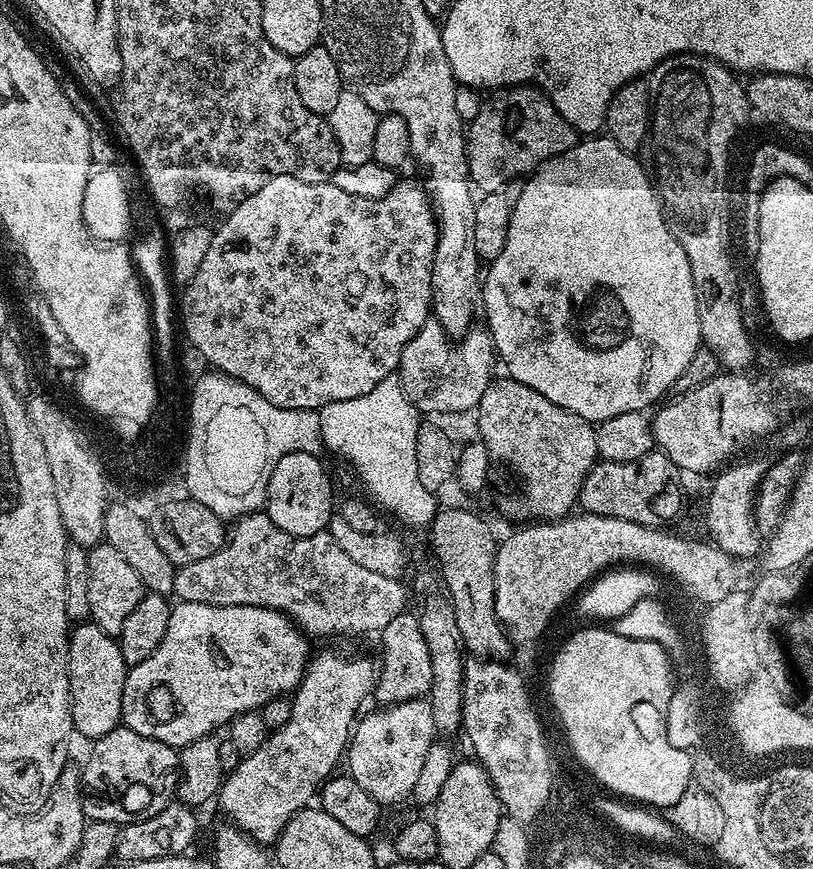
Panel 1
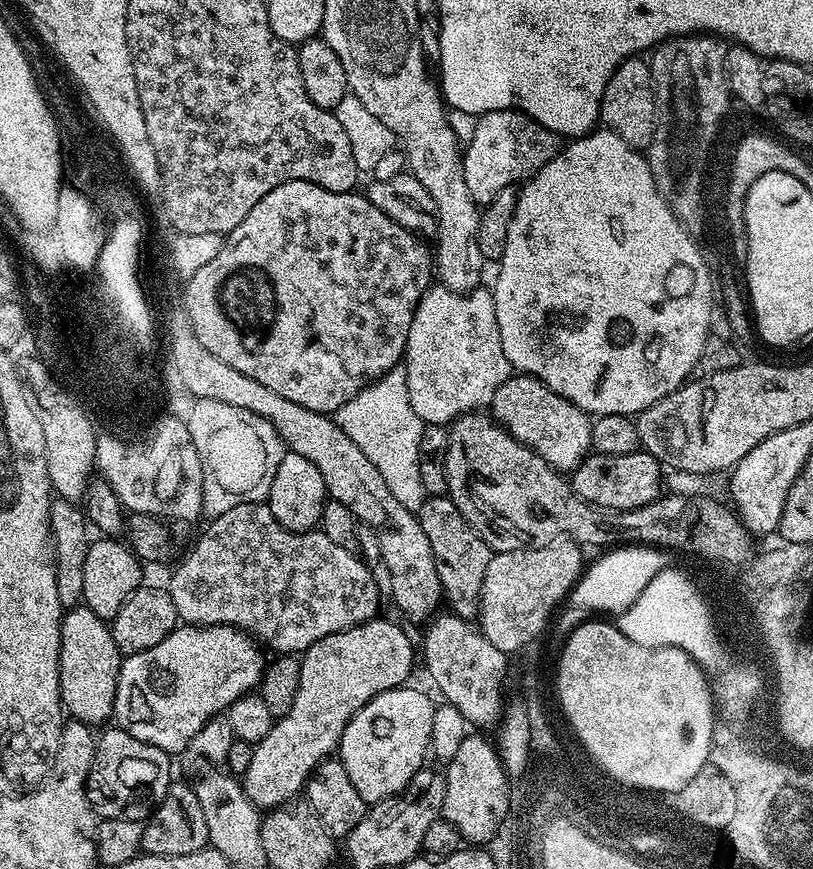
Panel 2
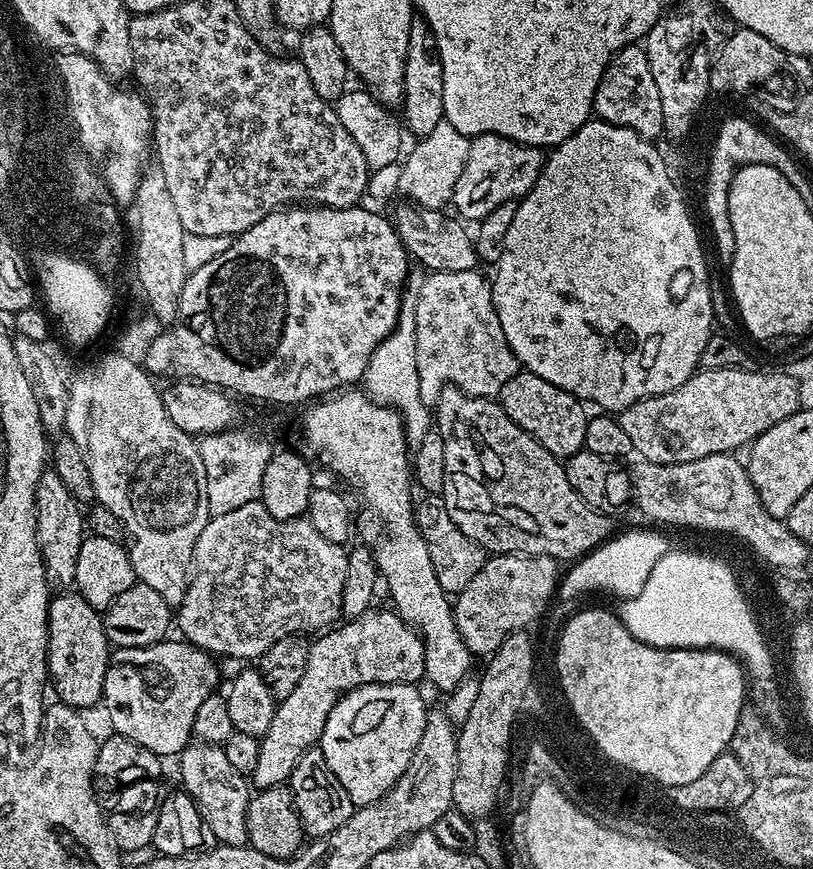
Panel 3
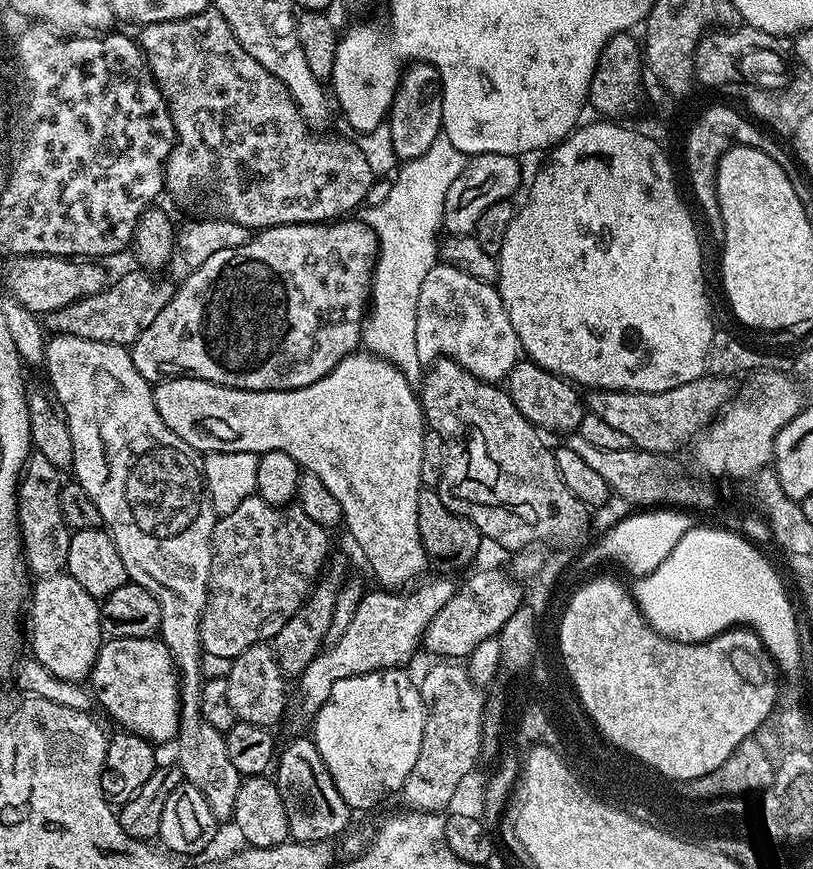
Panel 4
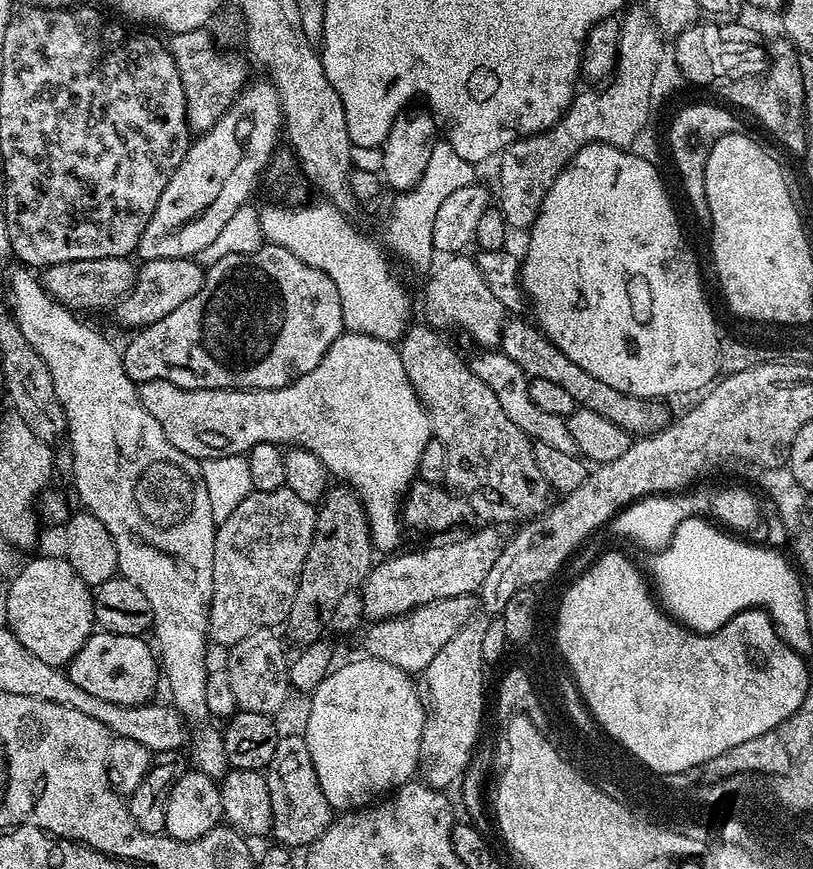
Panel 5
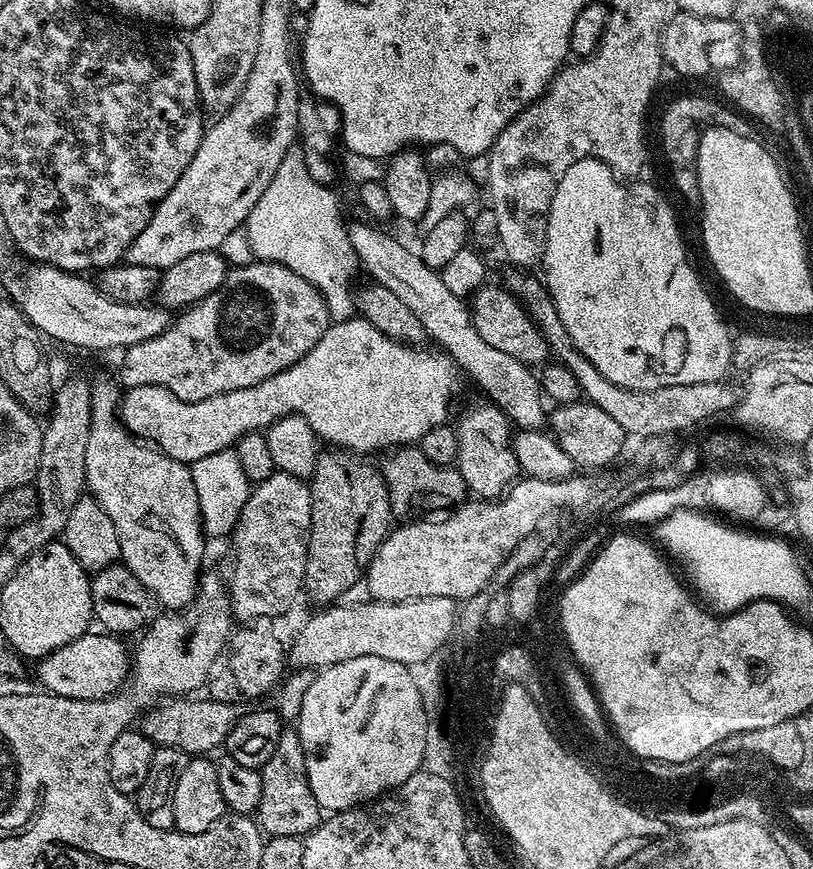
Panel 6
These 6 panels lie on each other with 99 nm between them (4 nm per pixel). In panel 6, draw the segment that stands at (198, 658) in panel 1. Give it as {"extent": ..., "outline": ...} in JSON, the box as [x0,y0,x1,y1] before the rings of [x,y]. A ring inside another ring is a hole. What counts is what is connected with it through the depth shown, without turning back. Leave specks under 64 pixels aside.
{"extent":[36,630,130,700],"outline":[[[89,630],[74,642],[54,650],[39,661],[36,676],[45,692],[75,700],[106,700],[124,687],[130,675],[130,652],[124,649],[123,639],[112,634]]]}

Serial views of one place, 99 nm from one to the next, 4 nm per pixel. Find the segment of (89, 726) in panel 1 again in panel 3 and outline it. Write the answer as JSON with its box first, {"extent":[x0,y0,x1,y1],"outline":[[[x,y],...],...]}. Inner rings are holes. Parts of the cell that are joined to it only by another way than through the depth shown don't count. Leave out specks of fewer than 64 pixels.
{"extent":[48,590,110,710],"outline":[[[69,590],[63,594],[53,595],[48,602],[48,680],[51,691],[52,688],[56,691],[55,699],[77,710],[92,708],[95,704],[97,707],[104,699],[109,655],[110,645],[101,613],[75,591]]]}

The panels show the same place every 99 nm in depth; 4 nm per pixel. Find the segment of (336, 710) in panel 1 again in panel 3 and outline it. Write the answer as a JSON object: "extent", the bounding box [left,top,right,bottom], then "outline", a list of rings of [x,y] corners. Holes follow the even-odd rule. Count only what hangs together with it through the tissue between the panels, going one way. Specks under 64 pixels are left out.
{"extent":[250,606,424,789],"outline":[[[372,606],[361,616],[317,635],[308,645],[306,670],[302,670],[298,687],[290,698],[277,703],[270,730],[259,737],[258,764],[250,775],[251,783],[262,789],[291,781],[298,758],[319,745],[326,718],[341,696],[364,684],[419,685],[424,679],[424,641],[395,611]]]}

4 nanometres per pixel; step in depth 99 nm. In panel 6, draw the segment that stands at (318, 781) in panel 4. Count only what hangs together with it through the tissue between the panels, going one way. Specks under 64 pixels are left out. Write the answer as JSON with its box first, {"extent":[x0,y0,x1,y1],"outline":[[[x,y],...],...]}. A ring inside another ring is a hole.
{"extent":[254,730,322,838],"outline":[[[294,730],[281,731],[274,752],[259,769],[259,773],[262,778],[261,802],[254,816],[265,837],[292,835],[303,838],[320,825],[322,810],[314,794],[310,794],[310,782],[306,778],[306,758],[302,754],[300,735]]]}

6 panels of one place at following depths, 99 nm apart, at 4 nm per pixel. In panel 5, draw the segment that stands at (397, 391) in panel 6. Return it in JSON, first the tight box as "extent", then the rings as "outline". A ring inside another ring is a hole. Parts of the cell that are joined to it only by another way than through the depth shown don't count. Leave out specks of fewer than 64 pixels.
{"extent":[139,331,434,554],"outline":[[[345,331],[344,335],[339,336],[334,342],[334,346],[330,346],[330,350],[326,350],[322,362],[318,362],[318,366],[314,366],[314,370],[310,370],[310,374],[302,374],[302,378],[298,378],[281,388],[183,388],[182,386],[174,386],[174,382],[151,380],[139,385],[139,390],[140,404],[146,406],[146,410],[150,410],[150,414],[154,414],[154,418],[158,418],[158,426],[162,426],[162,430],[166,430],[166,438],[170,438],[170,442],[174,442],[174,446],[178,446],[178,450],[190,454],[201,462],[210,458],[243,456],[251,448],[258,446],[258,442],[270,442],[271,444],[310,450],[318,458],[318,462],[322,462],[322,466],[326,466],[329,477],[336,479],[337,476],[340,479],[337,481],[343,482],[351,488],[356,493],[356,497],[364,503],[364,509],[368,515],[368,529],[372,535],[373,549],[377,553],[384,552],[380,554],[392,554],[401,547],[400,528],[402,529],[401,512],[404,497],[407,496],[408,489],[417,479],[418,458],[422,458],[422,450],[426,450],[426,442],[430,442],[434,437],[428,411],[425,410],[423,402],[412,388],[410,378],[406,374],[406,366],[402,366],[402,358],[395,343],[379,340],[361,332]]]}

